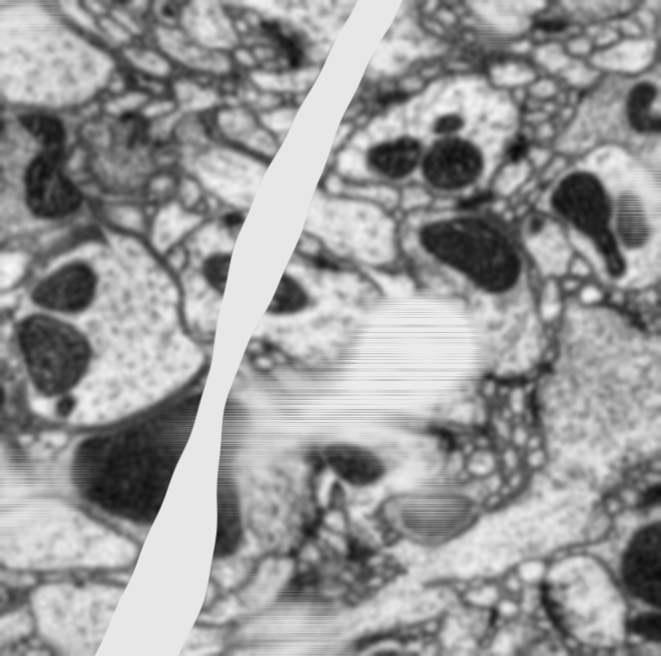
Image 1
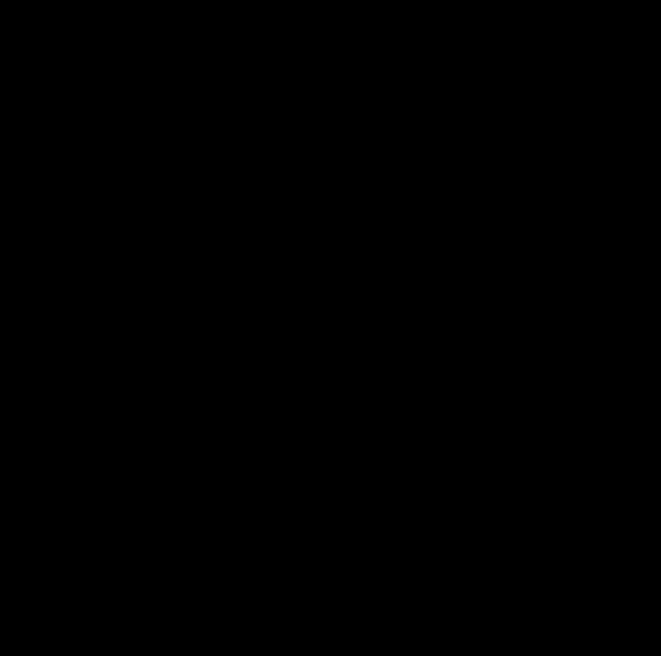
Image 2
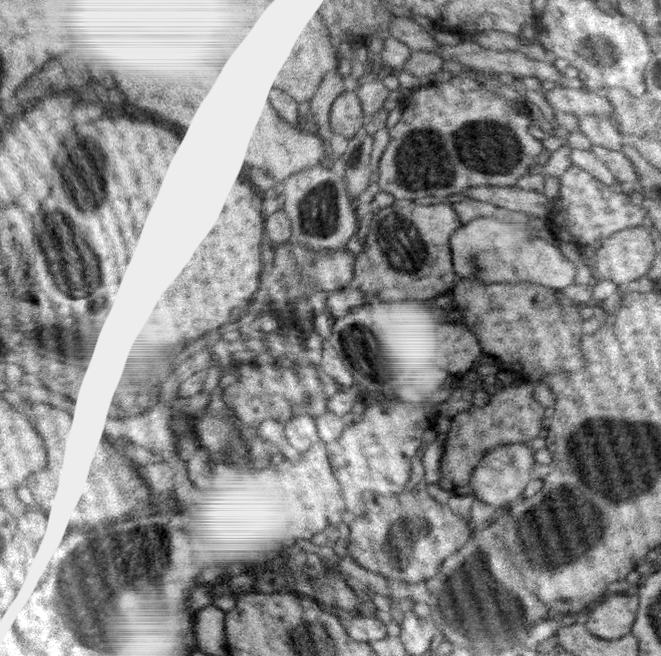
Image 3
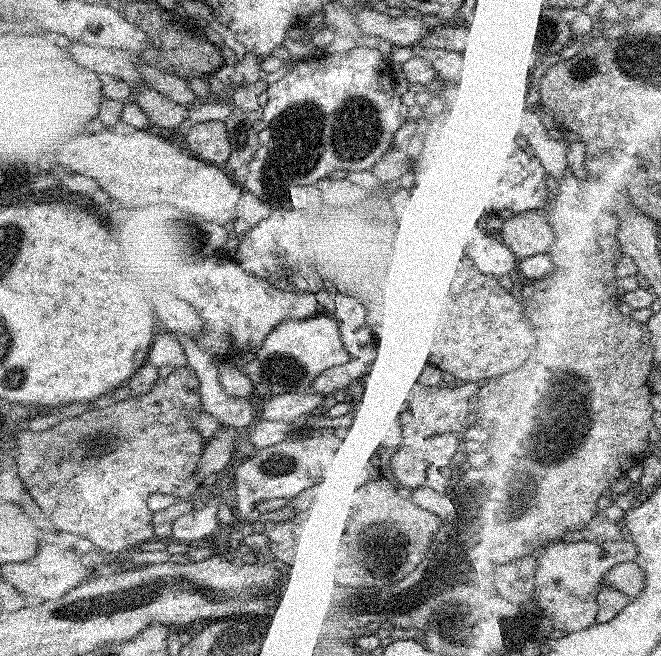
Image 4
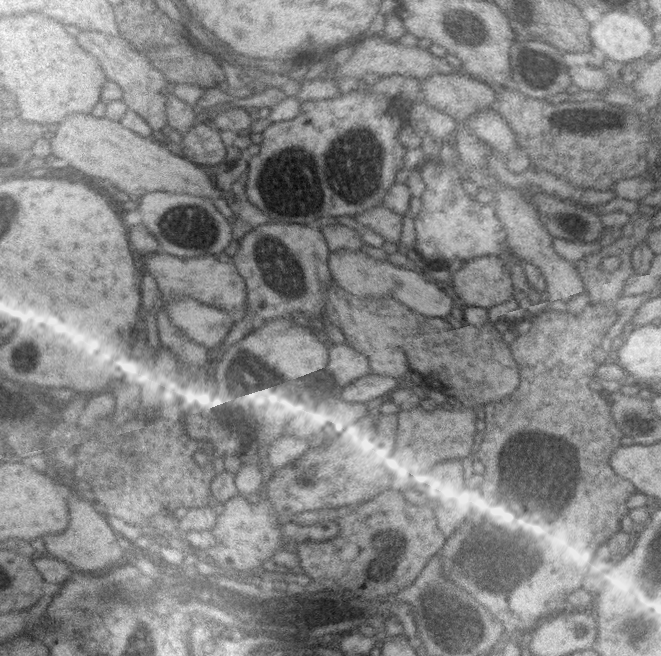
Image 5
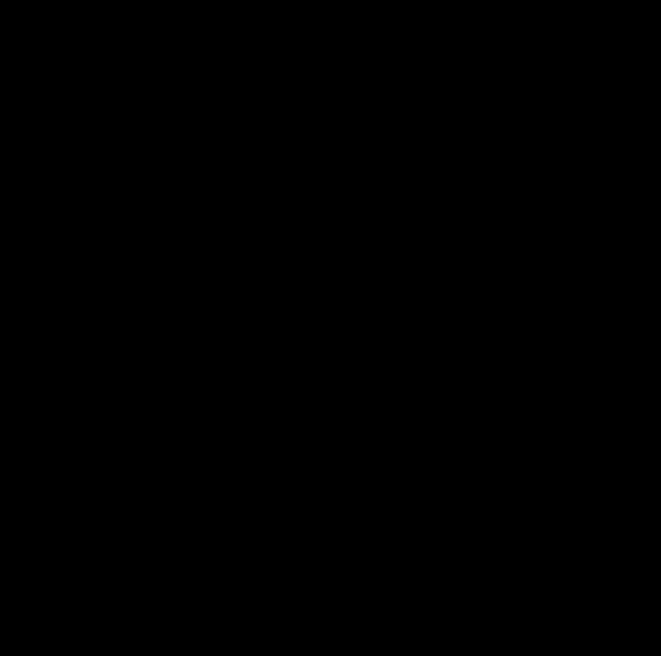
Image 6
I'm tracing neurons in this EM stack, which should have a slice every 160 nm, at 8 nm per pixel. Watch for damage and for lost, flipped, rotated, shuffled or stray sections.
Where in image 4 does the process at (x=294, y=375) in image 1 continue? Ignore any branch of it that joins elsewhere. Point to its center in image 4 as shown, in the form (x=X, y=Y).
(x=218, y=456)

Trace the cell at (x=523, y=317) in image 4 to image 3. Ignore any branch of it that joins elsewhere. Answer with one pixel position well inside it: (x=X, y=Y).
(x=535, y=329)

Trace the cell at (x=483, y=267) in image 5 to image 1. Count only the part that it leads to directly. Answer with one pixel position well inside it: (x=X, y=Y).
(x=547, y=241)

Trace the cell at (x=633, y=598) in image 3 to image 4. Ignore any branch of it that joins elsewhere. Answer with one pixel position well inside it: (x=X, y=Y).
(x=570, y=573)

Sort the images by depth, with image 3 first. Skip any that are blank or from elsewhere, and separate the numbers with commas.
3, 5, 4, 1

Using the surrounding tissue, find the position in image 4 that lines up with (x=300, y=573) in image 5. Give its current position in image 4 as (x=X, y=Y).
(x=268, y=556)

